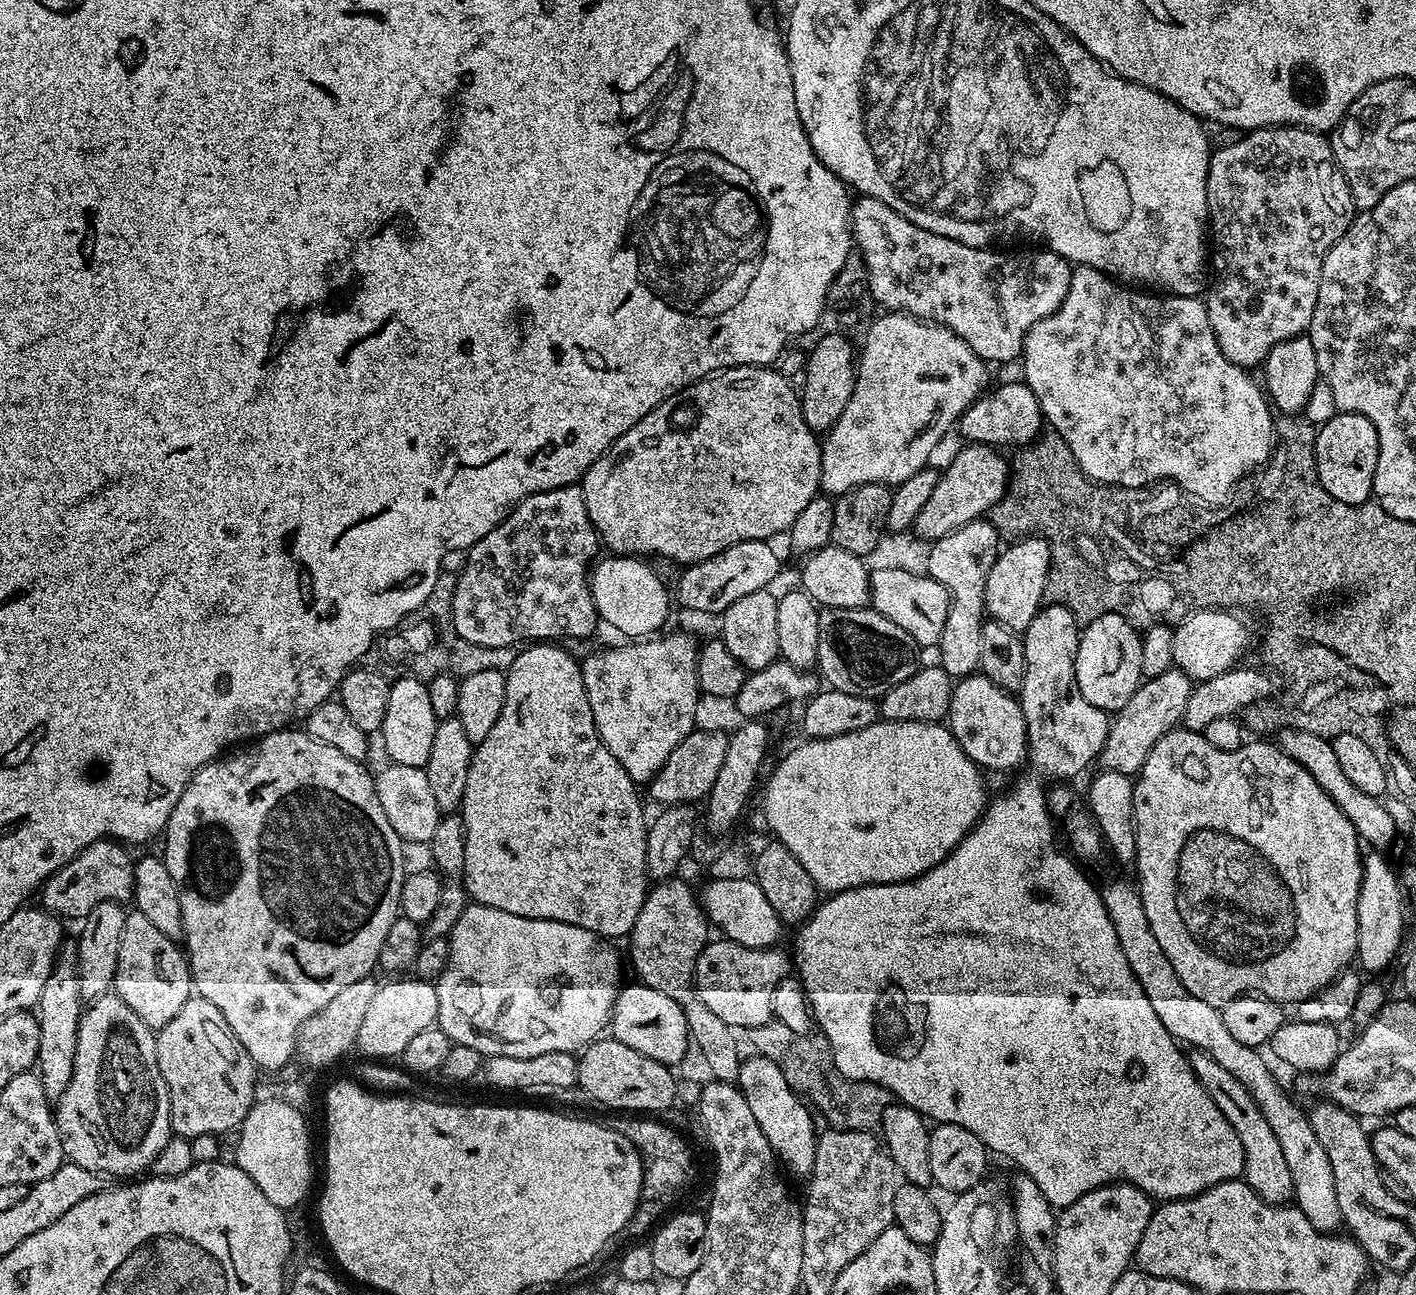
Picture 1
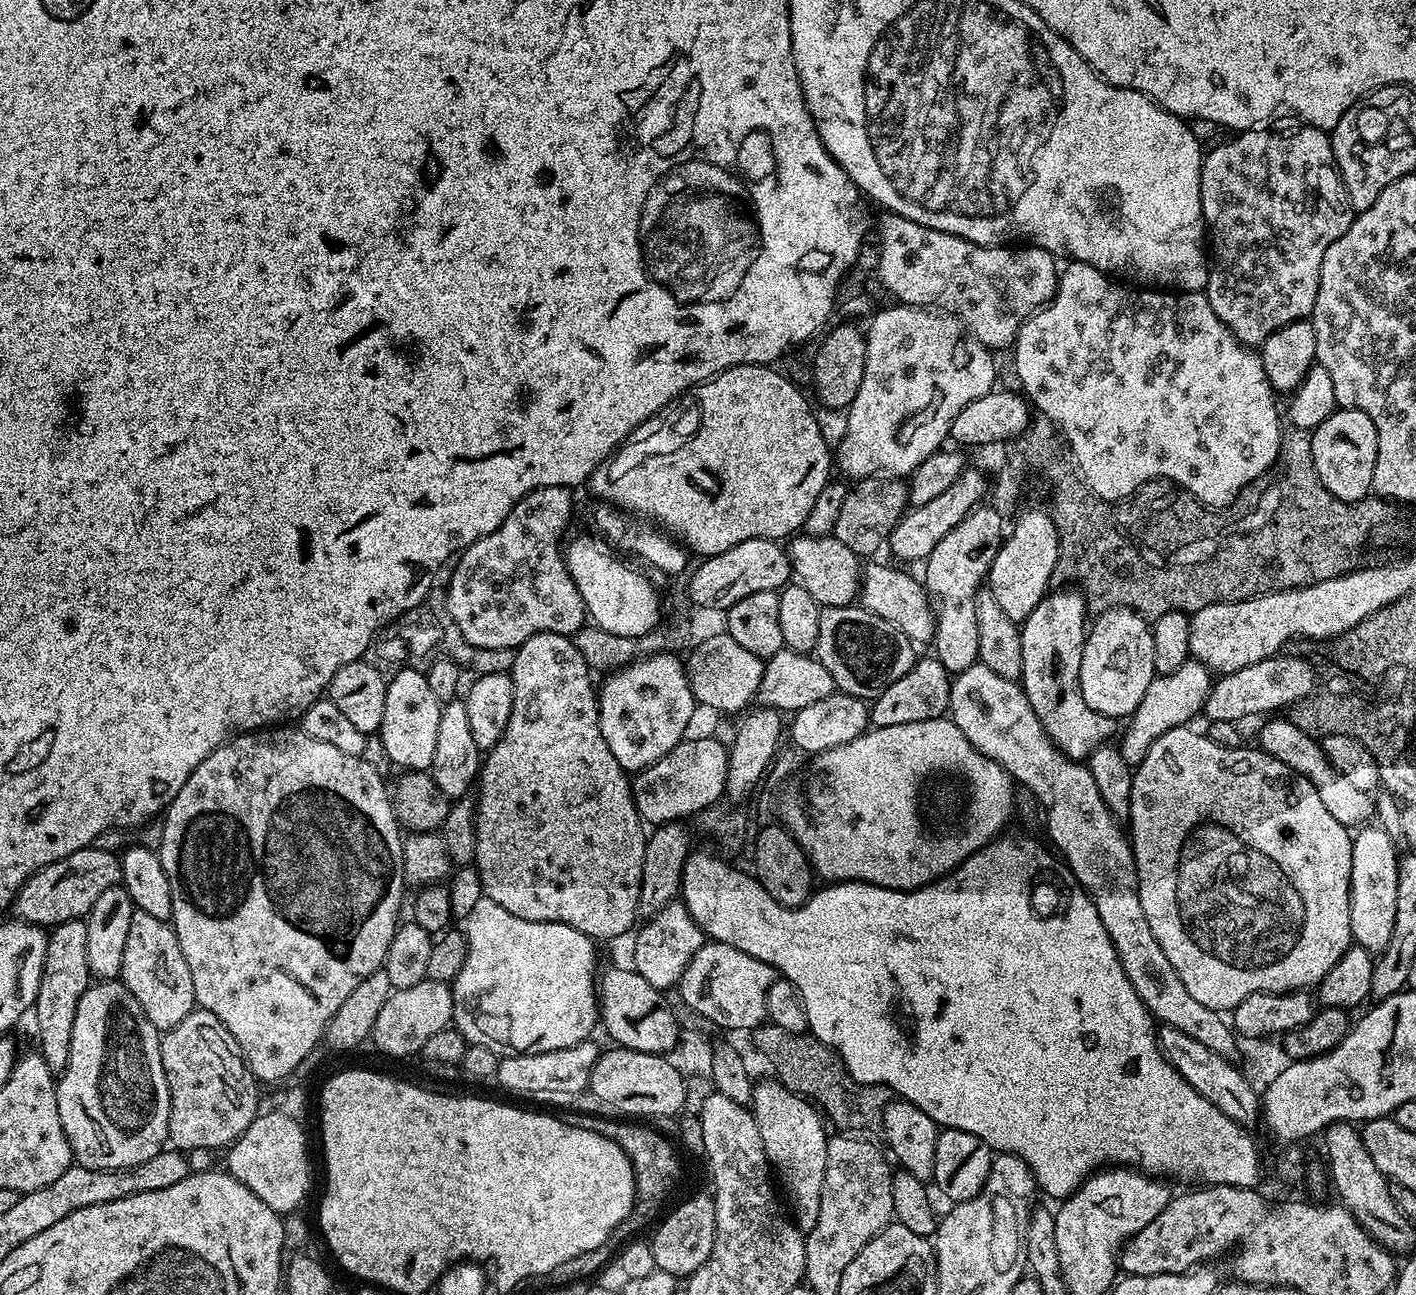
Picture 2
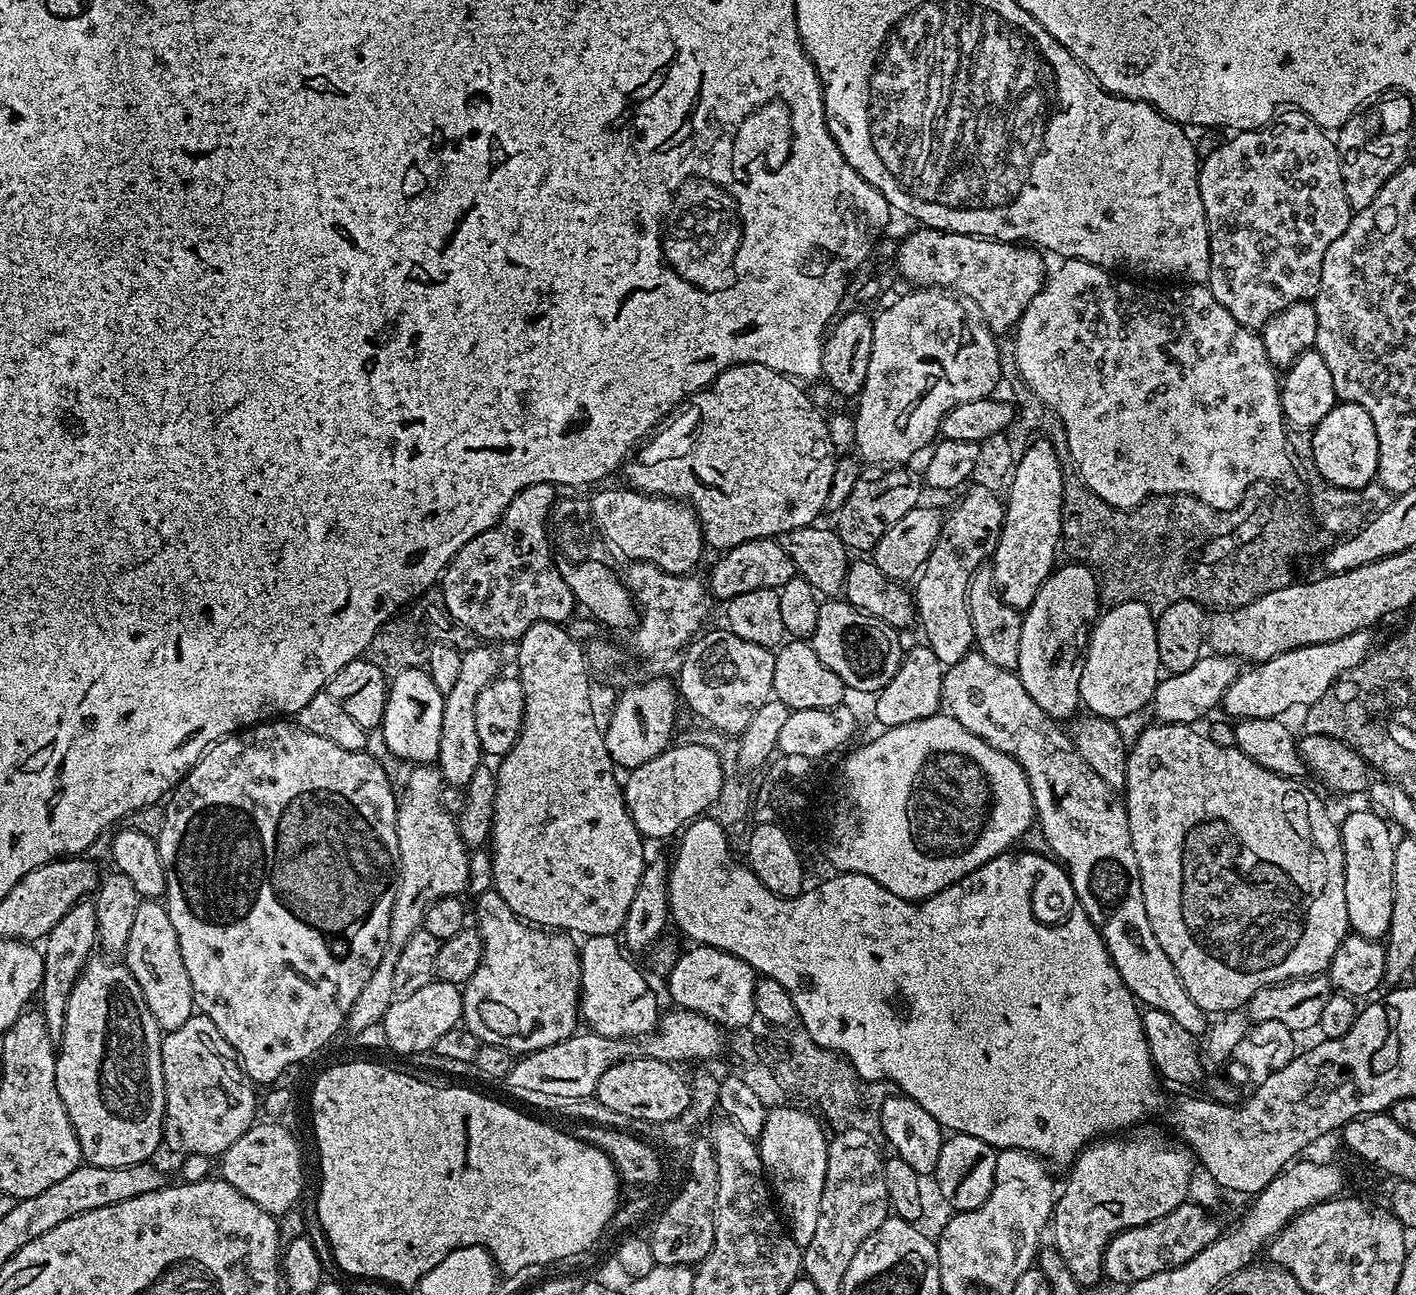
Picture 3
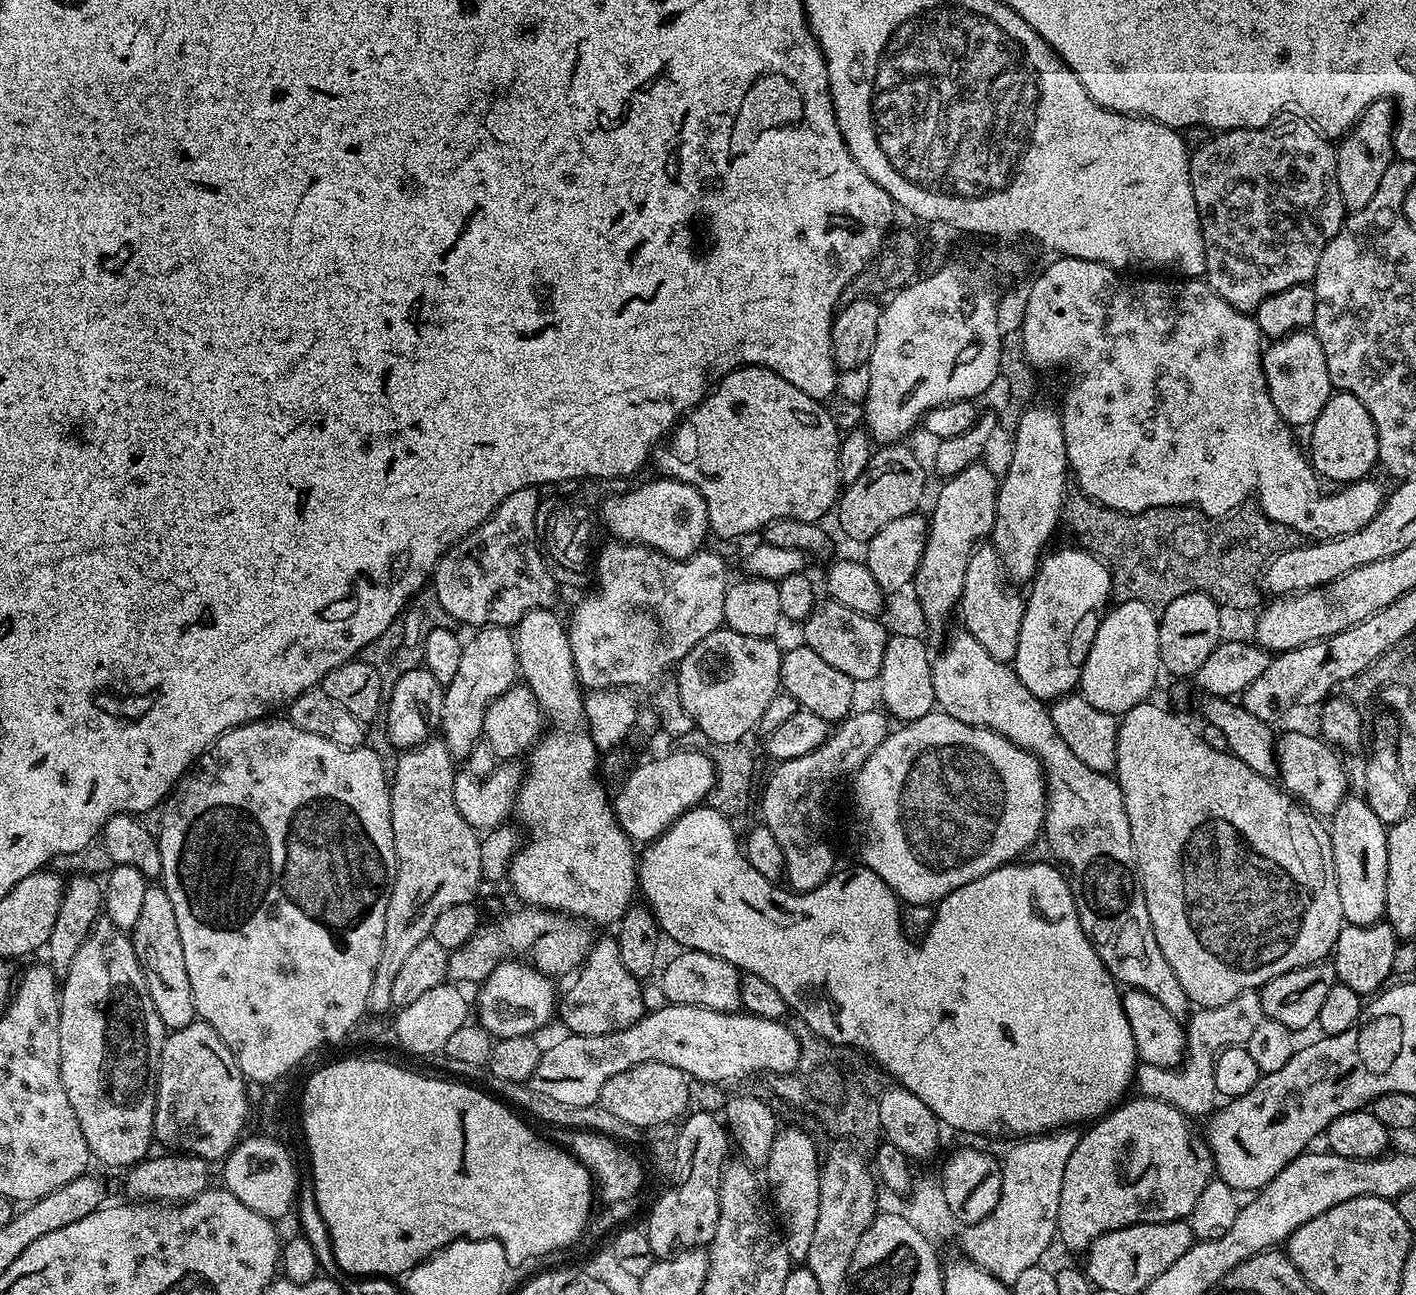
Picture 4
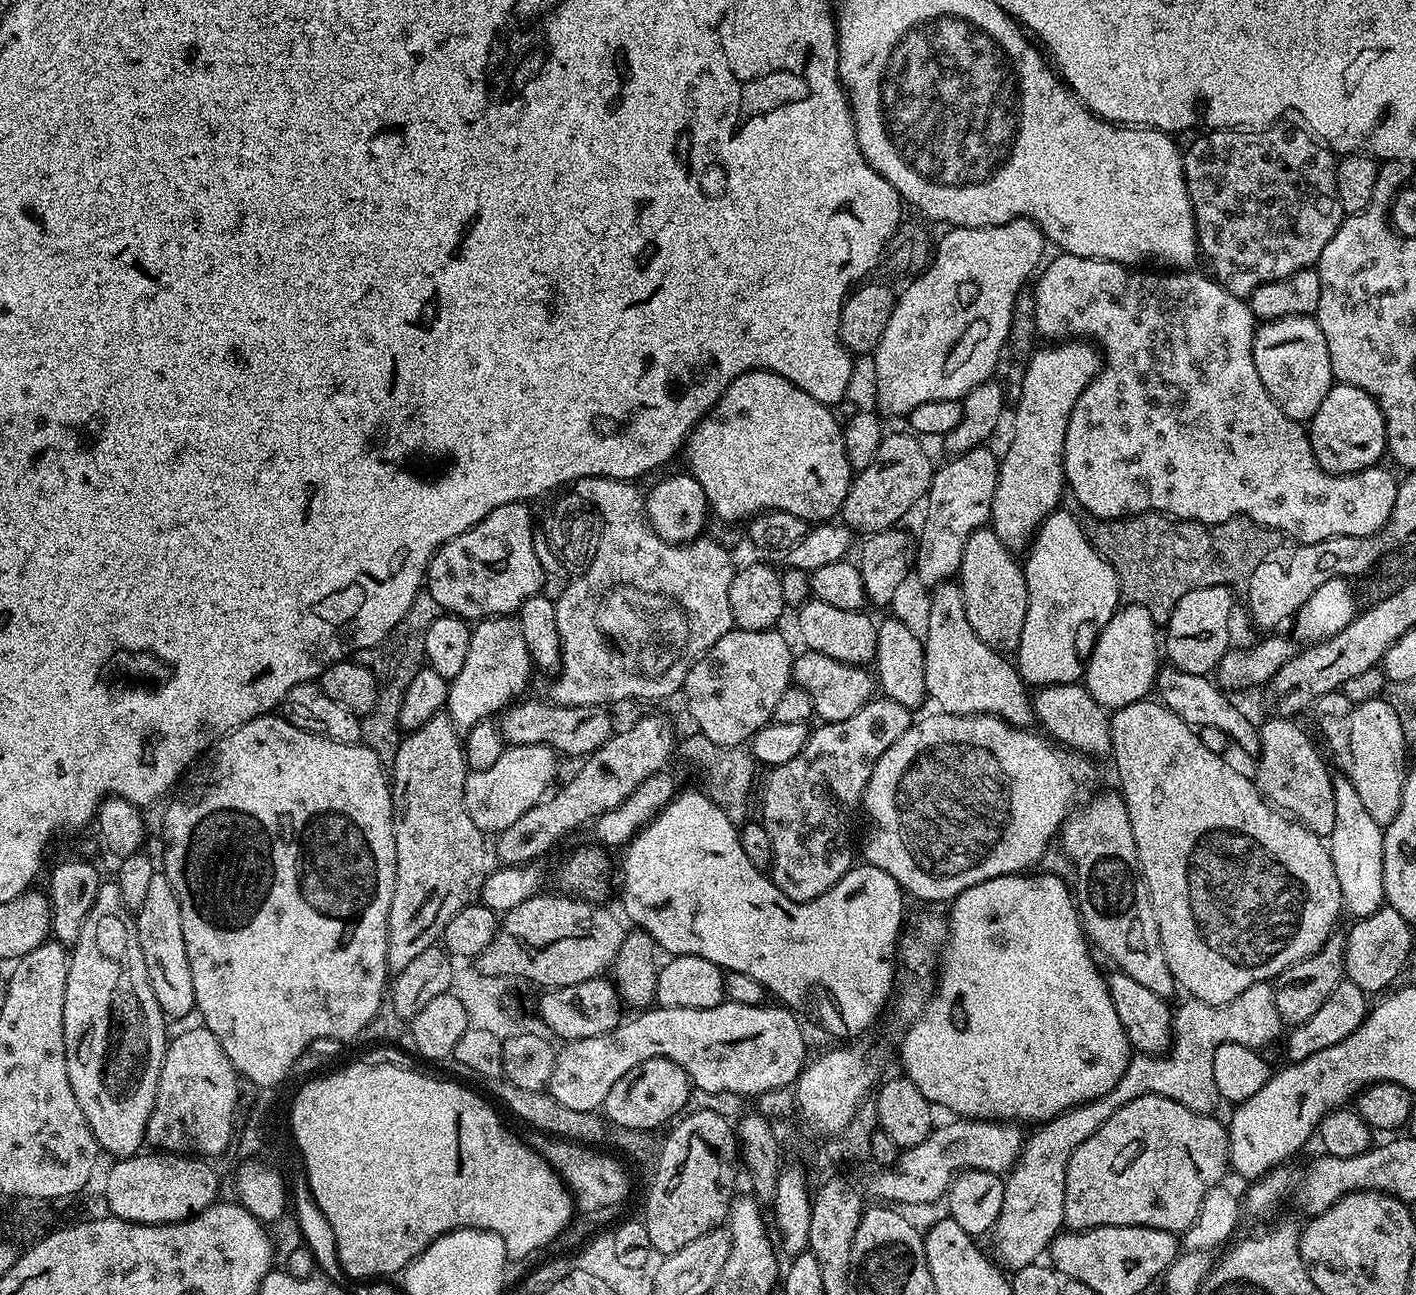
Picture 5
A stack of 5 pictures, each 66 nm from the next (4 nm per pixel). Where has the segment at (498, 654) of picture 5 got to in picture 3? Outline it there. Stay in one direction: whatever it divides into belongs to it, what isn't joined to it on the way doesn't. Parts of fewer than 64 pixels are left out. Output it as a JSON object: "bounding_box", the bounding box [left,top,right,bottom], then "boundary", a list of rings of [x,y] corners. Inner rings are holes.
{"bounding_box":[434,647,501,790],"boundary":[[[491,647],[472,648],[462,655],[462,671],[454,681],[452,689],[444,693],[442,706],[442,742],[438,742],[438,758],[434,762],[439,769],[443,783],[450,789],[463,790],[468,787],[470,778],[474,778],[474,770],[482,766],[482,753],[478,742],[478,729],[474,727],[474,702],[478,702],[478,694],[486,690],[492,680],[501,675],[500,660],[491,652]]]}

